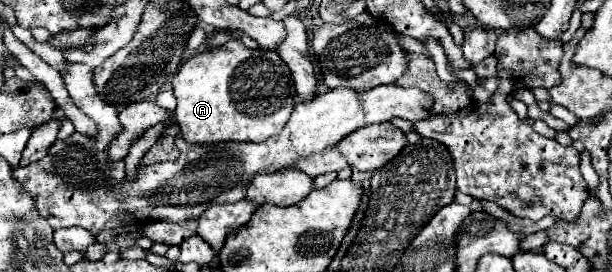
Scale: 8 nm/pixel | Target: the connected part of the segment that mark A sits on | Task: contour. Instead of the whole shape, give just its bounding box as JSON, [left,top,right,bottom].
[173,39,295,143]

